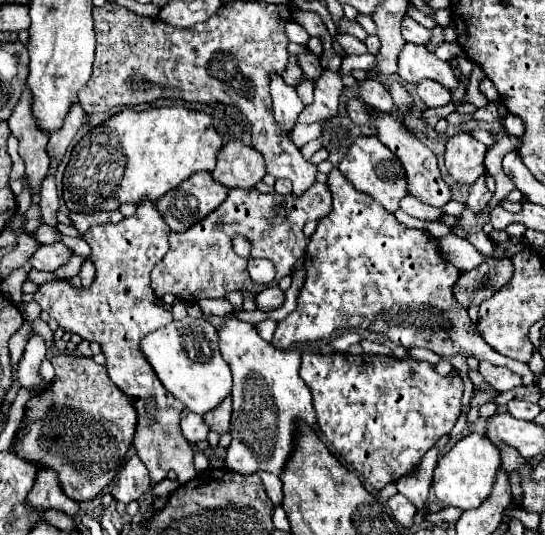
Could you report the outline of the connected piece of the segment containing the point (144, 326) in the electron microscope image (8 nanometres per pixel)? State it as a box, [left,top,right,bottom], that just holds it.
[35,199,195,483]

